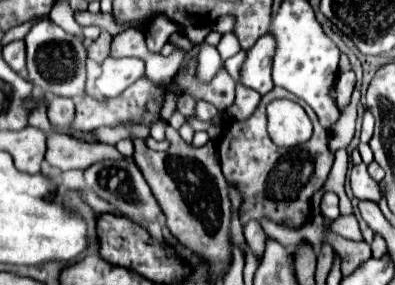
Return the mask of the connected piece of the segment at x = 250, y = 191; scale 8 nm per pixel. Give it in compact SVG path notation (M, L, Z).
M274 87L270 93L266 93L260 101L260 105L256 107L254 115L246 121L230 121L232 125L224 131L224 137L218 141L218 157L220 157L220 165L222 165L222 173L228 177L228 183L232 187L236 187L238 191L246 193L242 195L242 205L238 209L238 215L240 215L240 223L246 225L250 219L254 221L262 221L264 217L270 219L270 221L276 221L276 223L292 223L296 227L302 227L306 221L308 221L308 213L310 213L310 199L312 195L324 185L326 177L328 177L328 171L332 167L332 161L334 161L334 155L328 151L328 131L322 129L322 125L318 123L318 117L312 113L312 125L314 125L314 135L310 141L302 143L302 145L296 145L288 151L284 151L284 147L278 147L272 143L272 139L268 137L268 131L266 131L266 105L274 99L296 99L292 93L280 89L280 87Z

